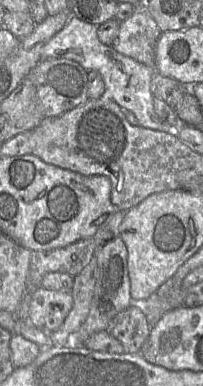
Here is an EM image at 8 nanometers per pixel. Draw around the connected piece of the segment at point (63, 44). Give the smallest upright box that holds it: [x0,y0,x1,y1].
[41,16,175,133]

